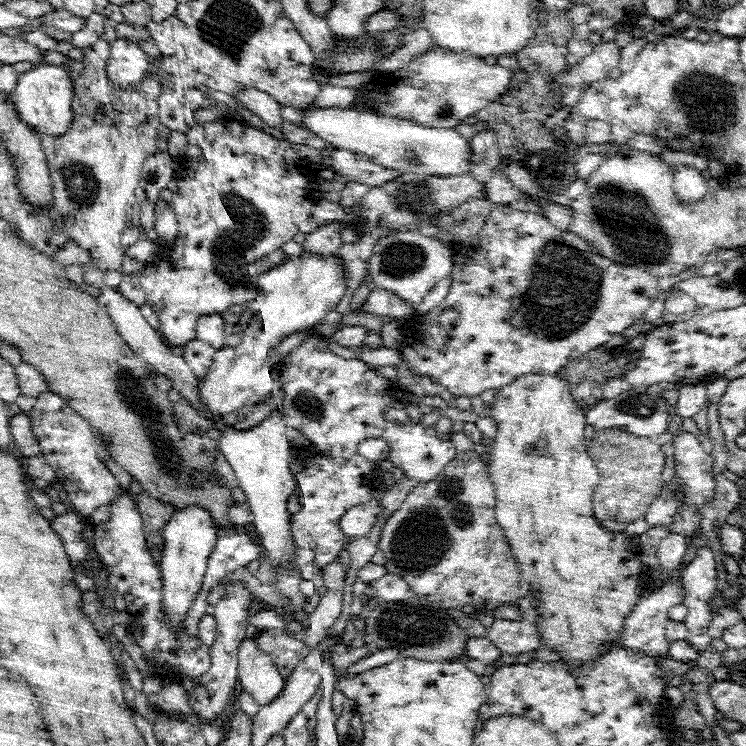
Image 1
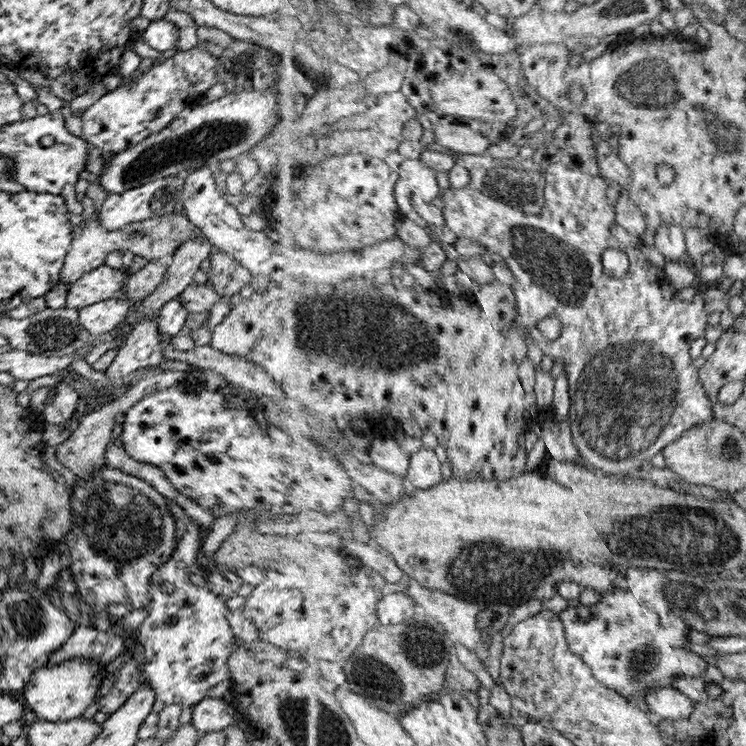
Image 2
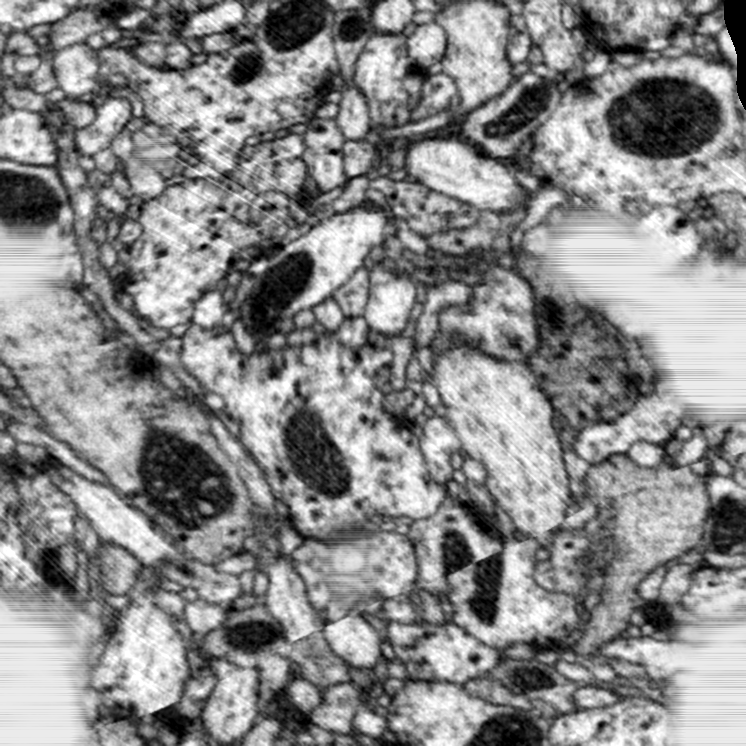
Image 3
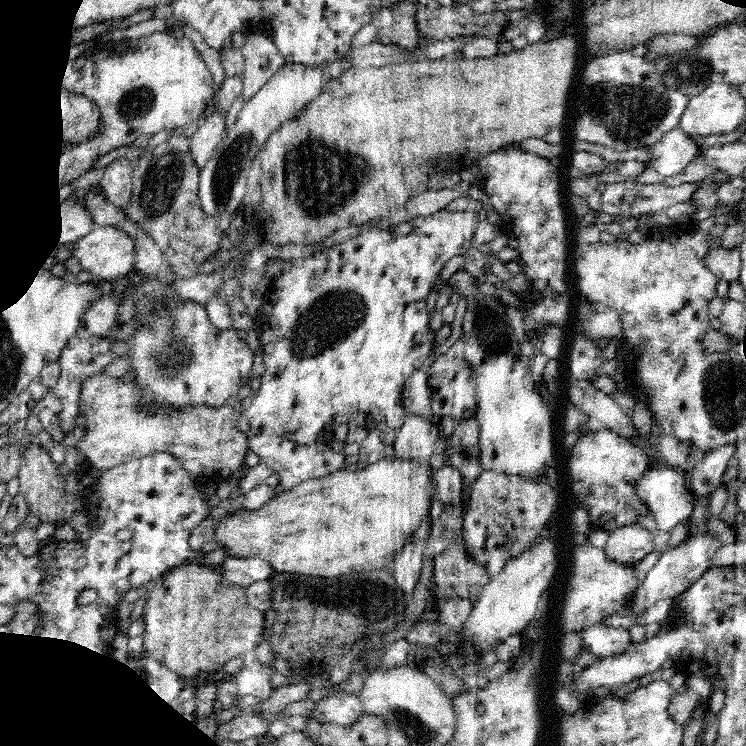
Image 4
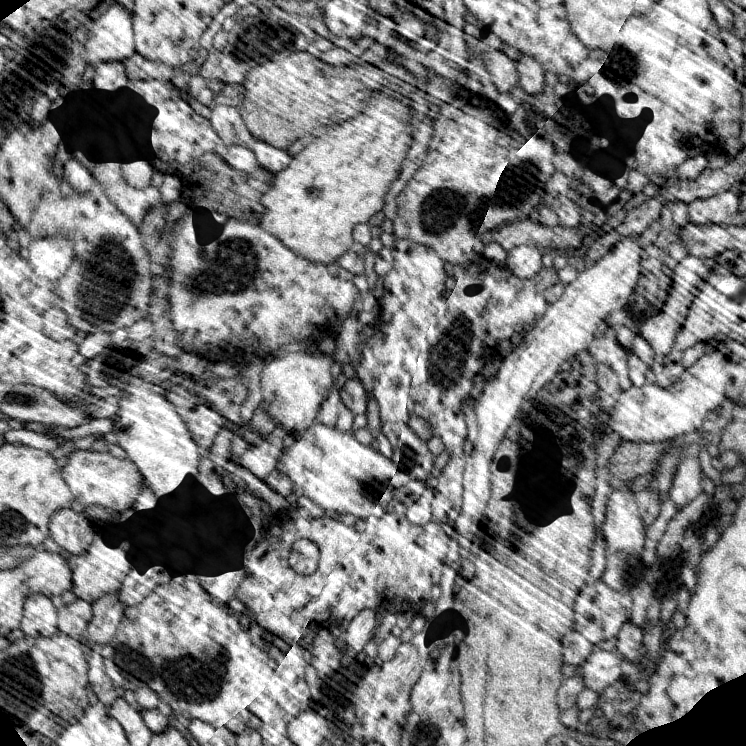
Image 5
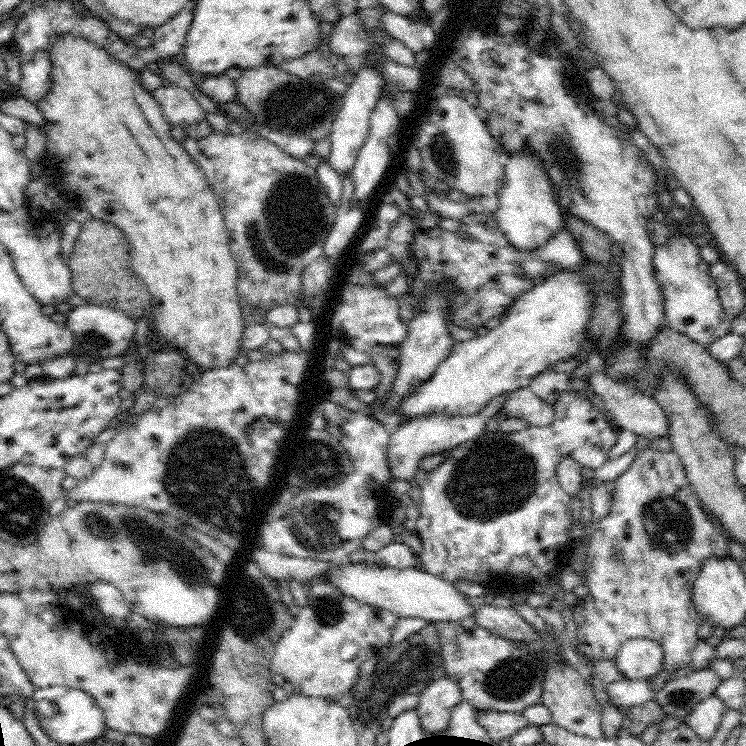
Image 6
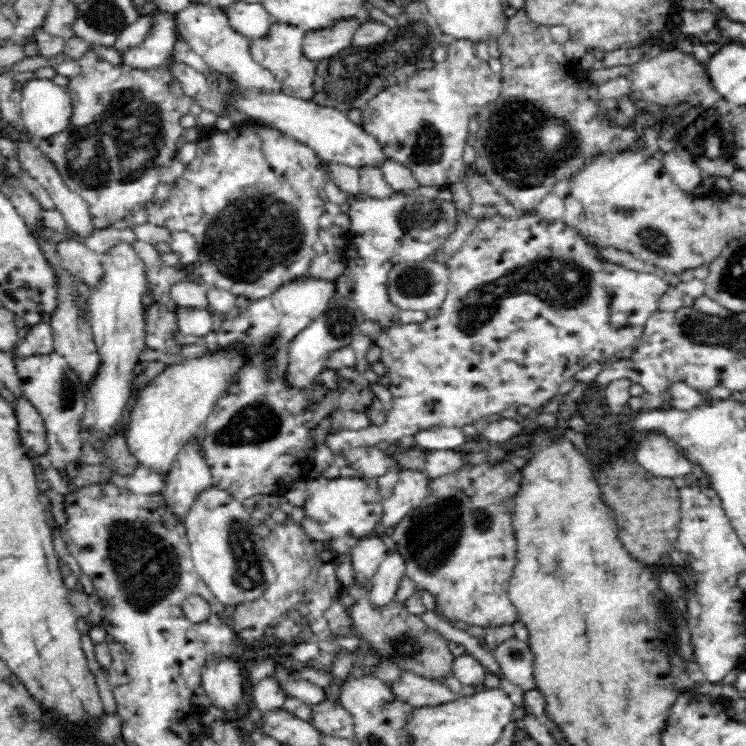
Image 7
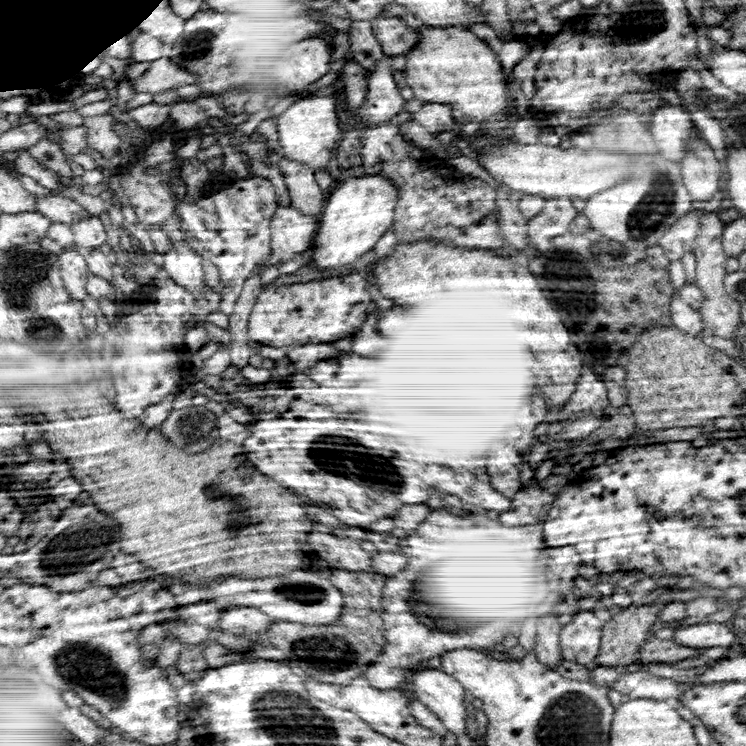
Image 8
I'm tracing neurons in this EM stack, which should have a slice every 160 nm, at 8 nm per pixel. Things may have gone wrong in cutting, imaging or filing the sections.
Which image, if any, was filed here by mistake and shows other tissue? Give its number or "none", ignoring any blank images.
2

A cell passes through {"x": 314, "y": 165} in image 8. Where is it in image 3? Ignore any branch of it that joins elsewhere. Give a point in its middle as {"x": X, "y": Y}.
{"x": 393, "y": 86}

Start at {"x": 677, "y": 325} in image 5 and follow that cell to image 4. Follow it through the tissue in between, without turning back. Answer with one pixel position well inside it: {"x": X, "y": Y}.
{"x": 204, "y": 142}

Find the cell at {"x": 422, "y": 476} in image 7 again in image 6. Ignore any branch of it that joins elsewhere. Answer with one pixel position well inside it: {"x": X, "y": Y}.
{"x": 348, "y": 226}

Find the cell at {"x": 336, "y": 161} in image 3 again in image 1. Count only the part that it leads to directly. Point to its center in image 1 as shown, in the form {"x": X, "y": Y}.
{"x": 267, "y": 108}

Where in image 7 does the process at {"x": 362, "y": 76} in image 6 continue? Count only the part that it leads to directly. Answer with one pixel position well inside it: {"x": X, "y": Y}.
{"x": 384, "y": 588}

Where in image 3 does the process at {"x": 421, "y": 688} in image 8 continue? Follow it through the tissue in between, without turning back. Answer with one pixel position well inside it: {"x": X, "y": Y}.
{"x": 353, "y": 638}

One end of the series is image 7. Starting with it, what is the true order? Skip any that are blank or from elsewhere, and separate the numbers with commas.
7, 6, 1, 5, 3, 4, 8

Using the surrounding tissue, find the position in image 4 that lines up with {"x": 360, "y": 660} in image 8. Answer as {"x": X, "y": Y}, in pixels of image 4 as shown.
{"x": 148, "y": 198}

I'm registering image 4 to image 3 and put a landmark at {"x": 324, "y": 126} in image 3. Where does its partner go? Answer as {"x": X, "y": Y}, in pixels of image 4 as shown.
{"x": 598, "y": 394}

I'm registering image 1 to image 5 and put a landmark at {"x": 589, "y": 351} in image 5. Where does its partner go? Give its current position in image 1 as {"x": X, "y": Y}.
{"x": 253, "y": 567}

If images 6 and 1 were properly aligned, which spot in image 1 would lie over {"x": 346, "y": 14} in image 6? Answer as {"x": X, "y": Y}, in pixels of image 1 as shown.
{"x": 340, "y": 705}

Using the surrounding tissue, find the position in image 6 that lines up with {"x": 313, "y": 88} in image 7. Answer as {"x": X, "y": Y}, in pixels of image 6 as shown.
{"x": 457, "y": 637}

